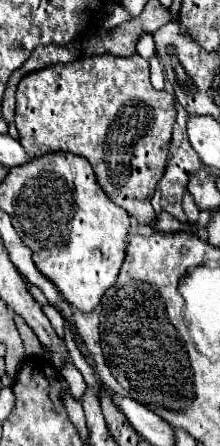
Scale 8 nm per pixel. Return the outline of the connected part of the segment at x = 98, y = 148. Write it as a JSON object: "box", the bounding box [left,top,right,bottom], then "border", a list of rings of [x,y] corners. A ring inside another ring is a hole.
{"box":[16,54,176,226],"border":[[[112,54],[80,58],[74,64],[48,66],[26,74],[16,92],[16,128],[20,132],[20,144],[32,158],[46,154],[48,150],[66,150],[82,154],[92,164],[98,184],[114,204],[122,206],[140,224],[154,226],[156,212],[150,206],[156,184],[166,168],[166,154],[176,120],[174,100],[168,92],[158,92],[150,84],[148,60],[134,54],[120,58]]]}

